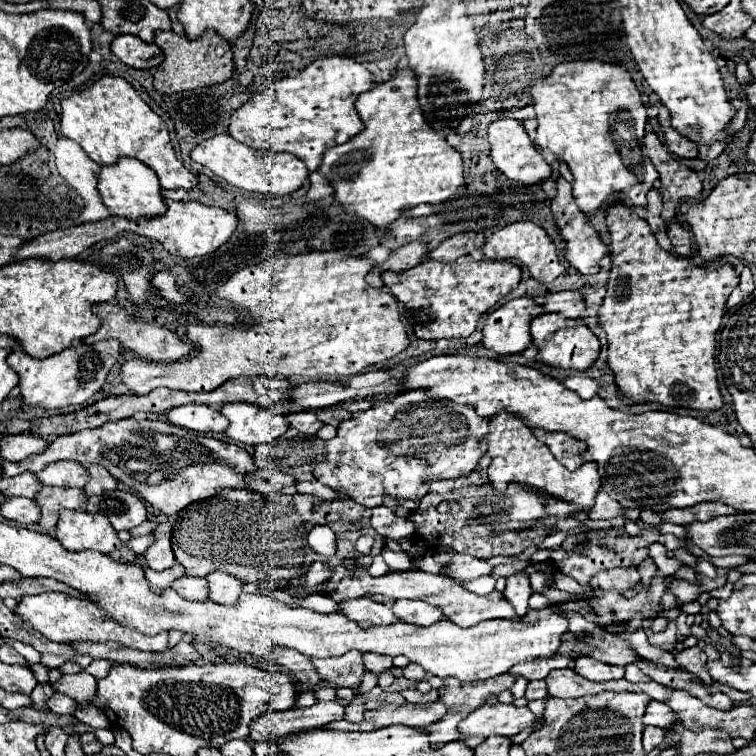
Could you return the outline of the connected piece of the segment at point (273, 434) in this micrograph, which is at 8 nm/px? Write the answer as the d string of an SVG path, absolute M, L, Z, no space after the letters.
M228 403L220 413L230 421L230 427L224 433L234 441L252 447L272 443L288 429L284 415L250 403Z

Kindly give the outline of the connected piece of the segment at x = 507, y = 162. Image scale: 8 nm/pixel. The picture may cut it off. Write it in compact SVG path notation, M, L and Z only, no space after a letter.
M498 119L488 127L488 141L492 145L490 155L494 165L512 181L518 183L540 183L546 177L550 177L550 165L544 161L544 157L538 153L538 149L534 147L534 143L530 141L530 137L526 135L524 127L520 121L516 119Z

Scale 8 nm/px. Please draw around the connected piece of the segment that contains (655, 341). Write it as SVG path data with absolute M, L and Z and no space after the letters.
M616 203L608 209L606 223L612 239L612 269L606 285L606 297L598 311L598 321L608 335L608 365L614 371L620 393L630 397L632 403L654 401L664 407L702 411L720 409L722 395L716 381L714 347L716 331L722 325L726 311L726 299L740 283L734 265L724 261L696 265L690 257L680 257L662 249L648 223L624 203Z

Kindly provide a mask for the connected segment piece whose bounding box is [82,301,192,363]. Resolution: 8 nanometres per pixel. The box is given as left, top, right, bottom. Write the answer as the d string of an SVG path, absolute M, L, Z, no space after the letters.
M104 301L104 303L98 303L92 307L92 311L100 317L102 325L100 329L90 335L90 337L84 337L82 341L84 343L96 343L96 341L104 341L104 339L116 339L124 349L132 351L134 355L146 359L146 361L154 361L154 363L170 363L170 361L180 361L184 359L188 353L190 353L190 345L180 341L176 333L172 333L170 329L166 327L158 327L156 323L146 323L142 319L130 319L124 309L120 305L116 305L114 301Z

